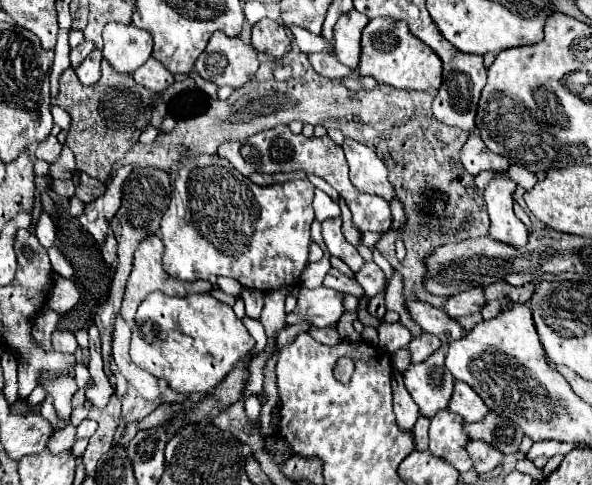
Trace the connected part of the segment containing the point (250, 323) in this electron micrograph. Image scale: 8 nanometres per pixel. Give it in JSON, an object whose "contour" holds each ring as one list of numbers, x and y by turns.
{"contour":[[247,316,242,319,242,322,256,341,256,345,254,346,254,349,251,353,251,355,254,355,254,357,256,357,258,353,264,351,267,345,267,336,264,327,259,320,251,319]]}

